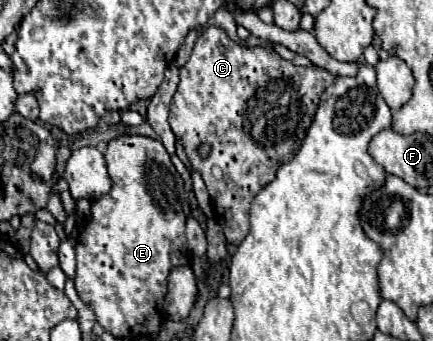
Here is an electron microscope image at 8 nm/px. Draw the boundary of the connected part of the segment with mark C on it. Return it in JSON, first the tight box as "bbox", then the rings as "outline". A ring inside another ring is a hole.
{"bbox":[169,25,335,245],"outline":[[[211,25],[199,35],[189,61],[181,67],[181,81],[171,101],[169,125],[173,133],[183,139],[185,153],[193,169],[203,177],[215,213],[225,223],[221,227],[229,243],[239,245],[245,239],[249,231],[249,205],[253,197],[275,177],[279,165],[289,161],[299,149],[305,129],[313,121],[317,101],[325,87],[329,87],[333,81],[335,75],[323,67],[297,67],[291,61],[281,59],[271,47],[245,47],[235,43],[221,27]],[[201,143],[211,145],[211,155],[207,159],[199,157],[197,153]]]}

